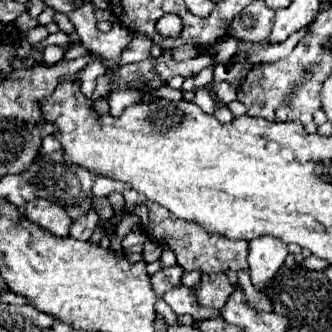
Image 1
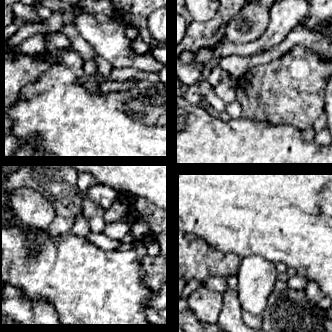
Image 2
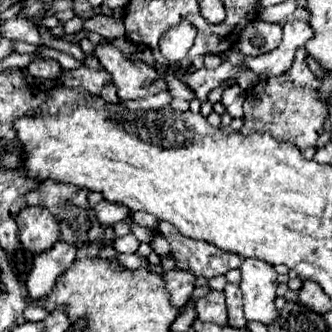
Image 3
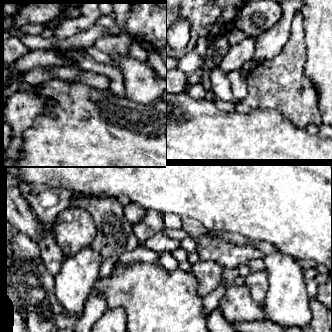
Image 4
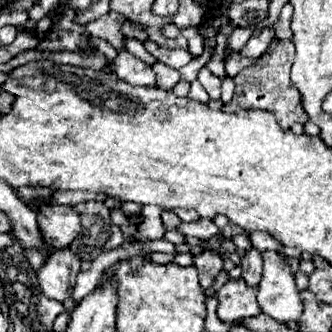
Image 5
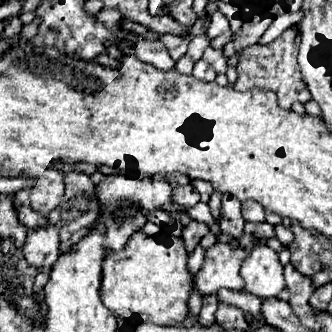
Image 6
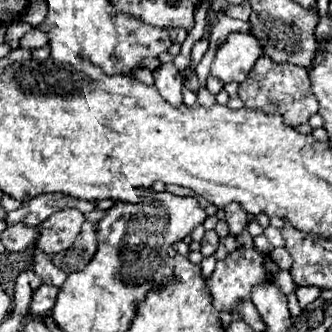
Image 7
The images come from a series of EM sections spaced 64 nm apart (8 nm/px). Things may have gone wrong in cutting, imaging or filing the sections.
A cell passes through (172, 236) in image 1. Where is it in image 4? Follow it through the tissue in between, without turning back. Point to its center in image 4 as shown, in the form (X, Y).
(228, 256)

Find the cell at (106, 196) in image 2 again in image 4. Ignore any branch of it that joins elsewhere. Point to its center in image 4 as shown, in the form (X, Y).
(134, 213)

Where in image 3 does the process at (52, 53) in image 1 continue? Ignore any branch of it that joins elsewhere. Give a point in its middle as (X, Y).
(46, 69)

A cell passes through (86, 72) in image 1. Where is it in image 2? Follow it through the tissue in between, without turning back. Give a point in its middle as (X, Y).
(77, 43)

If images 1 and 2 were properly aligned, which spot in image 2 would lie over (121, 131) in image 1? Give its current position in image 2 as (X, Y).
(107, 123)

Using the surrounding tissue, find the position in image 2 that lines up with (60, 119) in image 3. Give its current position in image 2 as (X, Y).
(37, 99)

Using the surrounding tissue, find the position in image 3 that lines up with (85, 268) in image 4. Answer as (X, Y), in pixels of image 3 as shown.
(53, 267)

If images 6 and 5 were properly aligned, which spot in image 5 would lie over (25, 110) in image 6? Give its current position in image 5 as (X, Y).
(49, 126)

